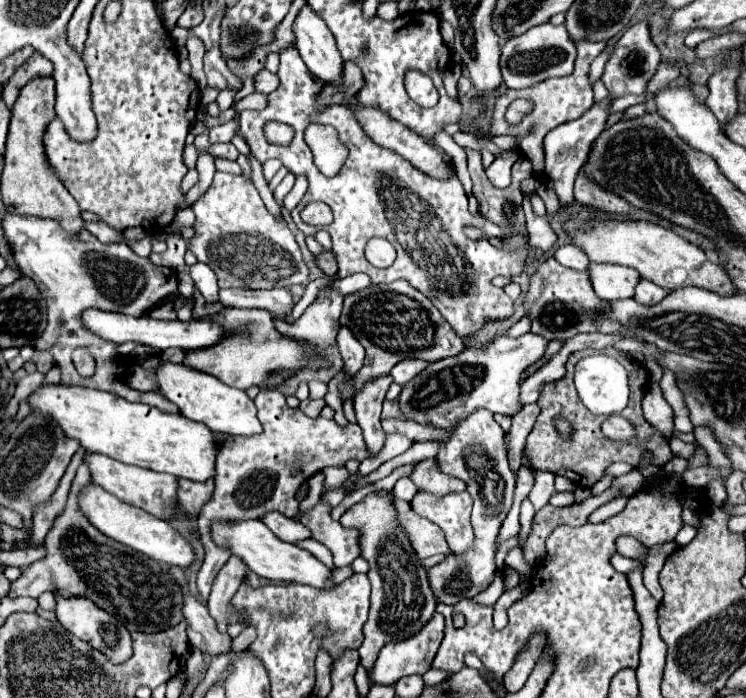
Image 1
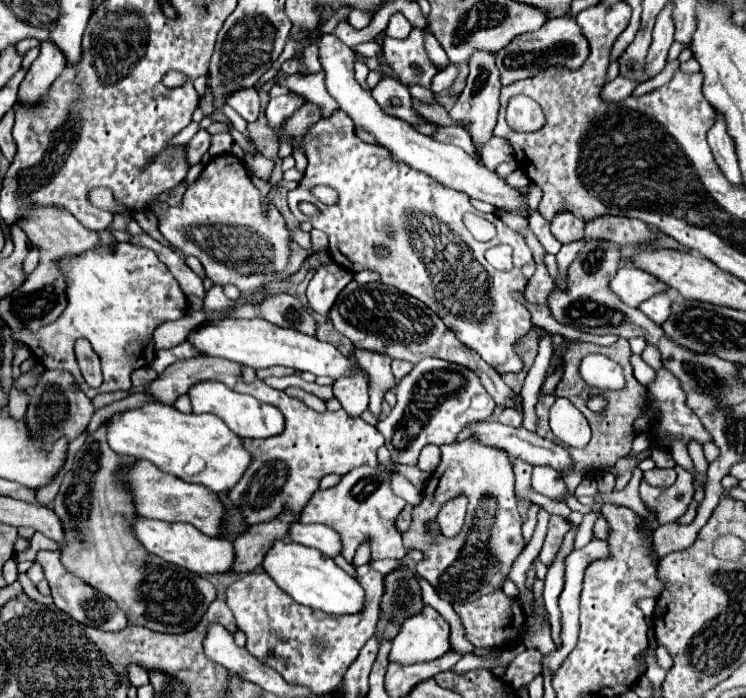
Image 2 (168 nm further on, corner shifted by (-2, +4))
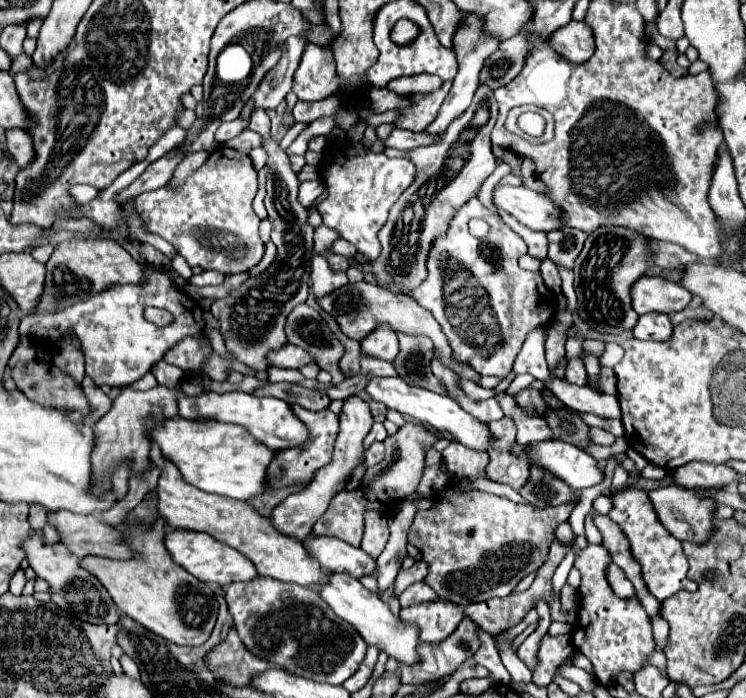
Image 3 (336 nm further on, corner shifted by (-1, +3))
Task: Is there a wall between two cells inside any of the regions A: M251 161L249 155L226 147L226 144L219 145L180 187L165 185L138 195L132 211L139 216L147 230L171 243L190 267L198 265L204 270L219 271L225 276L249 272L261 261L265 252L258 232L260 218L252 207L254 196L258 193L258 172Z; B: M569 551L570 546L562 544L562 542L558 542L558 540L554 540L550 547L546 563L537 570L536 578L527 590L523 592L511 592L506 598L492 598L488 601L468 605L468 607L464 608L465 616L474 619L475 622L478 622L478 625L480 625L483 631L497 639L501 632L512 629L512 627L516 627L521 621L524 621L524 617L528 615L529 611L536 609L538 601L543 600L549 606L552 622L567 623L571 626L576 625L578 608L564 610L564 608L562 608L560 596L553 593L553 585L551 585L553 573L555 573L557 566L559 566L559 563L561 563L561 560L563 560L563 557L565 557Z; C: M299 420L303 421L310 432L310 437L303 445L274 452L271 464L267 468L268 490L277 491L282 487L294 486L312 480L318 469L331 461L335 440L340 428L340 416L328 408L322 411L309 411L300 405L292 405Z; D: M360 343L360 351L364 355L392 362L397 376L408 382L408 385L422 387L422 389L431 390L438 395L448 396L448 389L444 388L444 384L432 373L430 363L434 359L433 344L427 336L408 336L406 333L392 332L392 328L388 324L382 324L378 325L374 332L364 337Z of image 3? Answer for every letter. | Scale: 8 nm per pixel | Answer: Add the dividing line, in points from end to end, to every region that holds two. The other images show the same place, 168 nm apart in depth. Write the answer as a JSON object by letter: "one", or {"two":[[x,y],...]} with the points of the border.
{"A":"one","B":"one","C":"one","D":{"two":[[396,332],[398,352],[391,361]]}}

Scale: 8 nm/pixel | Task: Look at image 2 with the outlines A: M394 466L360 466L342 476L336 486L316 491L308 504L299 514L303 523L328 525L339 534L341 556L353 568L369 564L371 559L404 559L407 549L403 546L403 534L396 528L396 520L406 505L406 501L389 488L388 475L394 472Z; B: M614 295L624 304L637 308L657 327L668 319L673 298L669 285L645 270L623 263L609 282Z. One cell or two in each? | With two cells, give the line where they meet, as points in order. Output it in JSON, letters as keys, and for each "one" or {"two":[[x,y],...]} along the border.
{"A":{"two":[[371,558],[369,546],[363,542],[355,550],[351,562]]},"B":{"two":[[668,290],[651,295],[636,307]]}}

